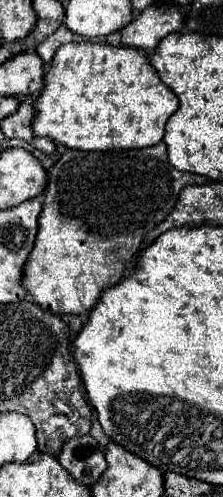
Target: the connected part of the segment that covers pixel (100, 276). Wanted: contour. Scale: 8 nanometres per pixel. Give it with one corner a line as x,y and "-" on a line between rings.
165,143
135,151
105,153
67,149
49,169
39,233
23,265
21,285
33,297
33,303
53,315
69,319
89,313
99,301
101,291
109,283
117,283
129,269
145,235
171,213
181,187
207,181
207,177
171,167

